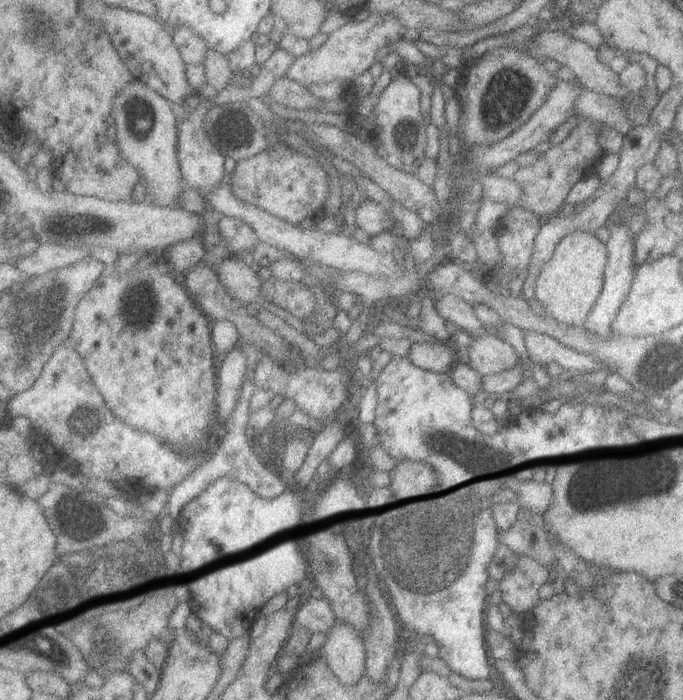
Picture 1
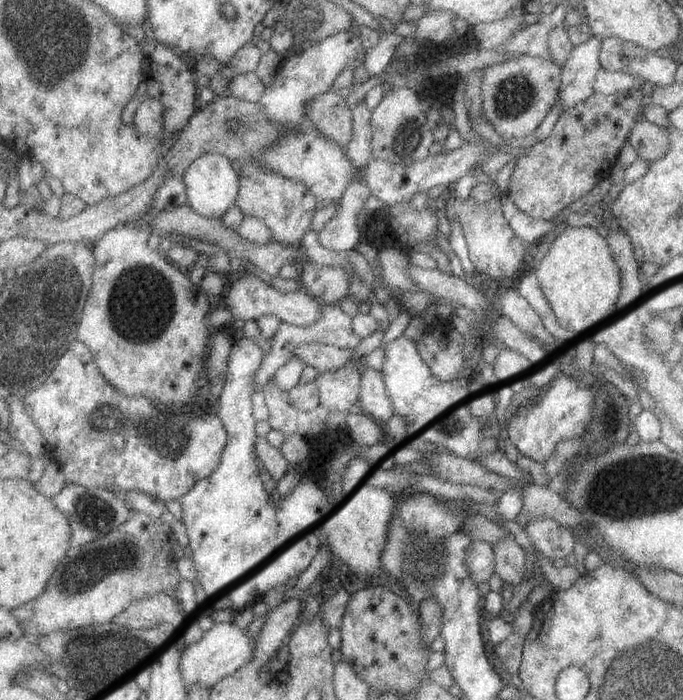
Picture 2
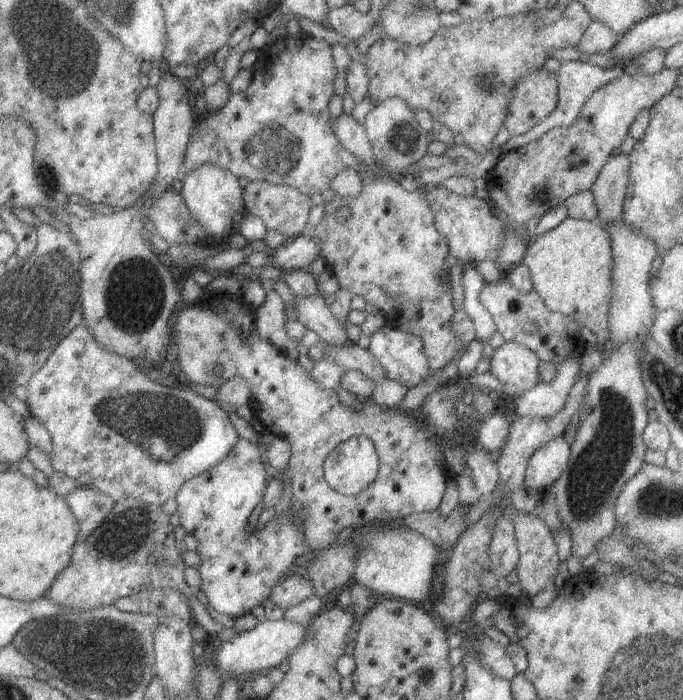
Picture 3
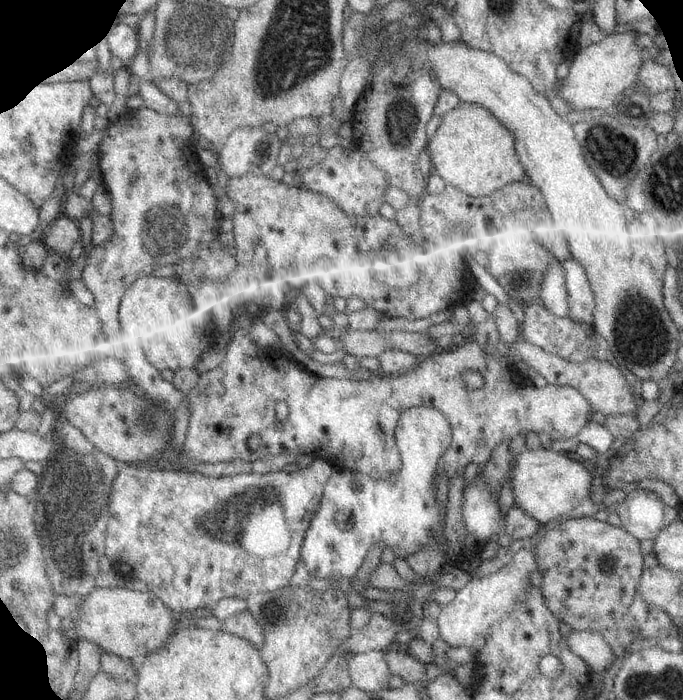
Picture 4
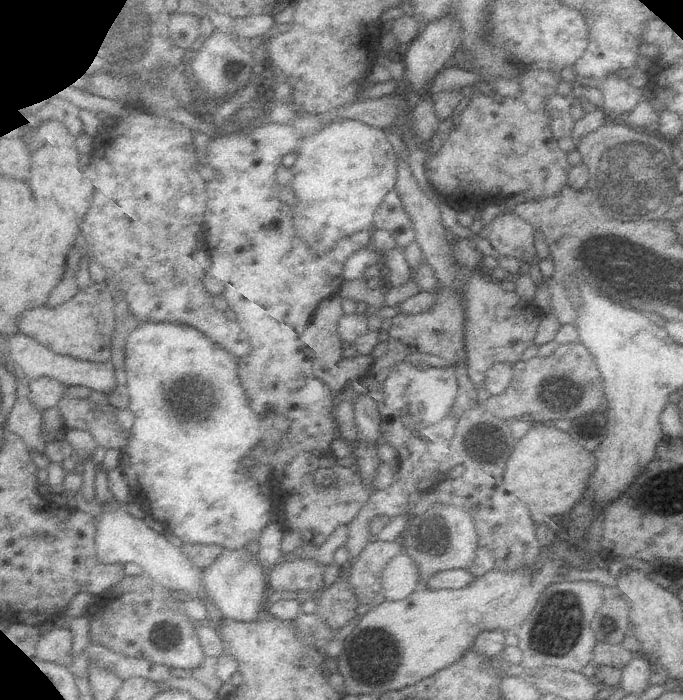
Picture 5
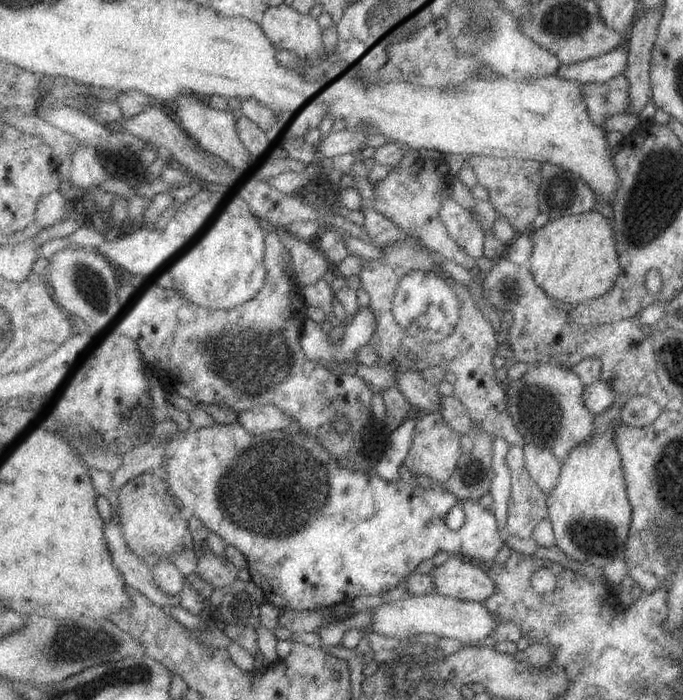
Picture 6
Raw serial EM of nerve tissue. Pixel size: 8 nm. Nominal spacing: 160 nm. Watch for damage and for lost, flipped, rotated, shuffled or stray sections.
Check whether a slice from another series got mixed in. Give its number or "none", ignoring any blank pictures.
none

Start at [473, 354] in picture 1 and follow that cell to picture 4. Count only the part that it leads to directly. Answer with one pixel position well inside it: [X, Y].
[517, 264]

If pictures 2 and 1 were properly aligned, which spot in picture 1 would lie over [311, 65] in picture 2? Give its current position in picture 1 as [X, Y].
[309, 67]

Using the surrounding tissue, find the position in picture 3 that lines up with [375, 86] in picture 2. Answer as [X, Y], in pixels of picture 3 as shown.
[372, 82]

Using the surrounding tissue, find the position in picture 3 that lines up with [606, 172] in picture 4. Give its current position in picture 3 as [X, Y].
[665, 361]

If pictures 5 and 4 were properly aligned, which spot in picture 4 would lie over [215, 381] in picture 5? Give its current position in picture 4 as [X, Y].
[362, 485]

